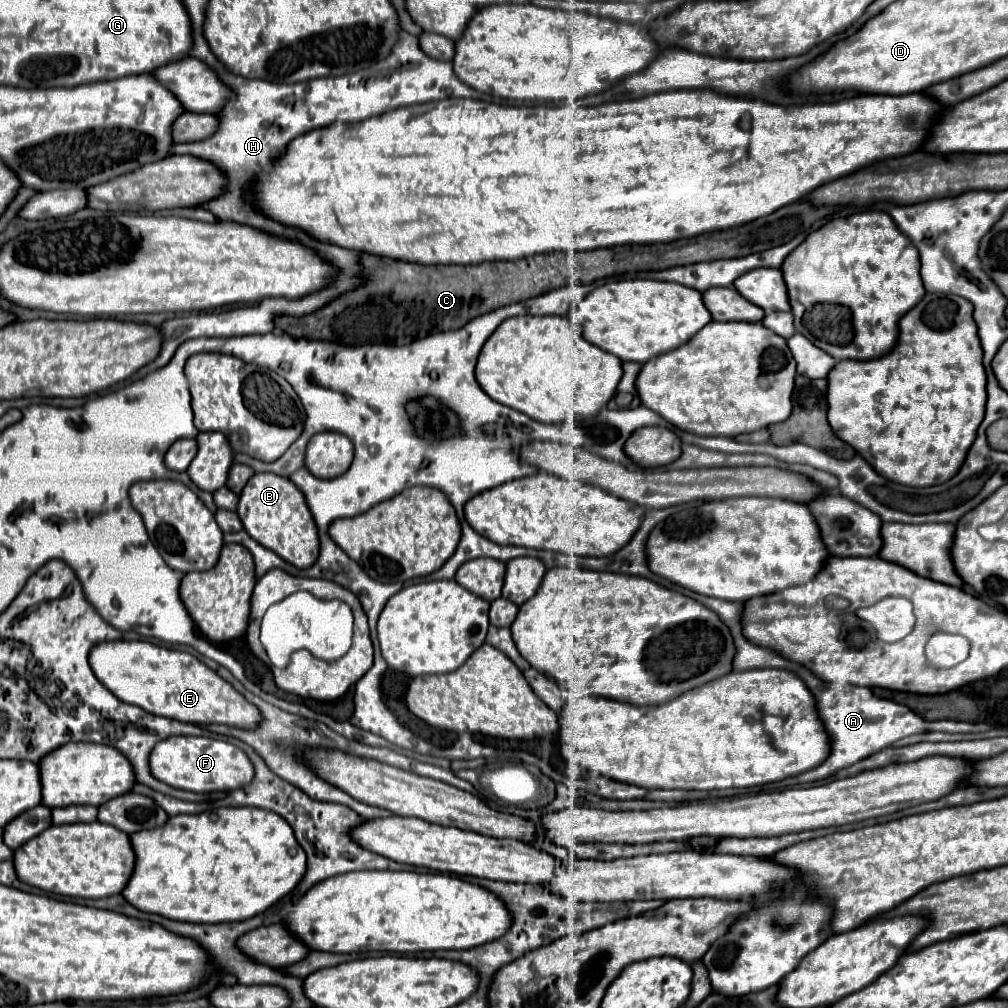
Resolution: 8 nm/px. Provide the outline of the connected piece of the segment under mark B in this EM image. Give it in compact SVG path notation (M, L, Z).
M255 474L241 492L237 514L247 534L261 546L273 550L295 568L311 568L319 556L317 524L305 504L303 492L289 480L277 474Z

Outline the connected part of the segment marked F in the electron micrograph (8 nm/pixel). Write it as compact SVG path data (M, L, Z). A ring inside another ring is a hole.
M171 736L169 740L161 740L153 748L149 764L157 780L189 792L237 790L251 784L255 776L255 768L243 750L229 742L205 736Z

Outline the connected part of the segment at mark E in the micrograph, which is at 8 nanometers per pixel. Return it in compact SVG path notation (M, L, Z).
M105 642L89 654L89 664L105 688L119 700L139 706L155 716L187 724L225 724L253 730L261 724L261 712L247 702L227 680L187 652L167 650L149 642Z

